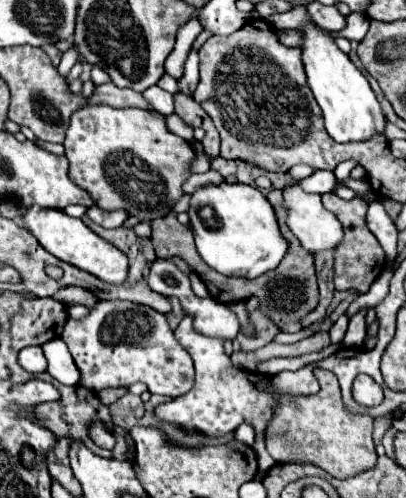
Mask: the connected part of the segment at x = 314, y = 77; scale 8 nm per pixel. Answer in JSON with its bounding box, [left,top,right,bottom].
[298,23,386,143]

